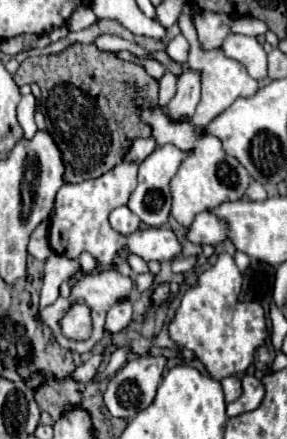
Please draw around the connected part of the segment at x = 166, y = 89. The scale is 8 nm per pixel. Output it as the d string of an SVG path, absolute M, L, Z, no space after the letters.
M166 72L158 80L158 84L160 84L160 106L166 106L170 102L170 98L174 96L174 92L176 92L176 76Z

